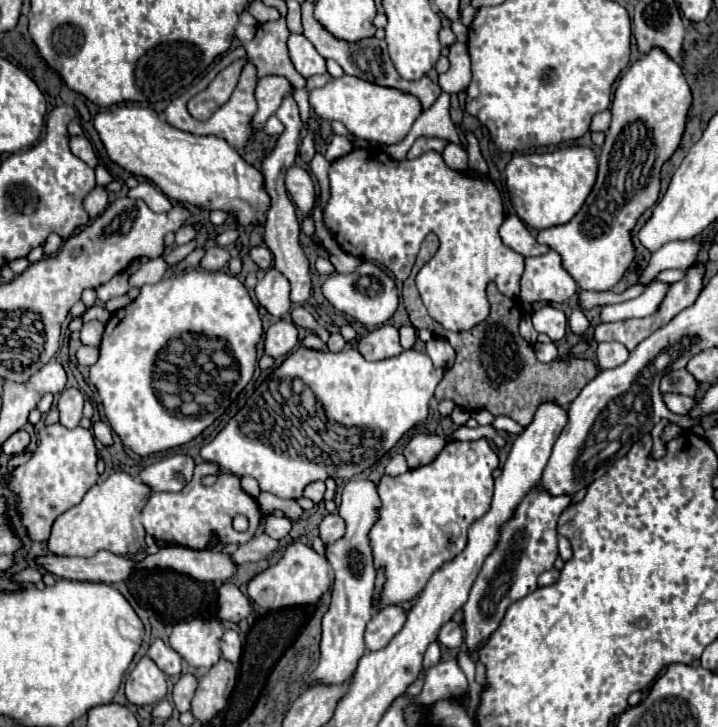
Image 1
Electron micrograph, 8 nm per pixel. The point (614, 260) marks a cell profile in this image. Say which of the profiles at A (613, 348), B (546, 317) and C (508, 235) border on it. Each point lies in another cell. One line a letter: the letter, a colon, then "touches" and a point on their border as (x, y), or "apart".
A: apart
B: apart
C: touches (541, 243)

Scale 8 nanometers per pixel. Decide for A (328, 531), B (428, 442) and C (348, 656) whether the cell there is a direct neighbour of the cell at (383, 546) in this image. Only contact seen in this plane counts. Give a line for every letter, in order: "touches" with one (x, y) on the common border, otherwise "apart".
A: apart
B: touches (430, 461)
C: touches (372, 526)

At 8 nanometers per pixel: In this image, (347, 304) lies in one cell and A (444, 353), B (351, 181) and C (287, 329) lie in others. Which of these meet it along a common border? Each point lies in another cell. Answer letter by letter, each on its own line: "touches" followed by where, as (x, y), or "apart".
A: apart
B: touches (373, 262)
C: apart

